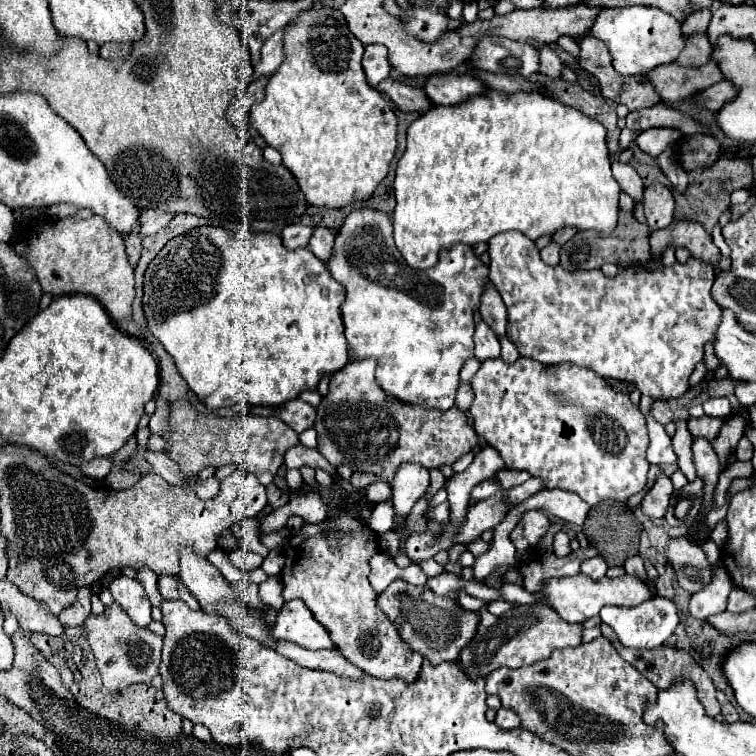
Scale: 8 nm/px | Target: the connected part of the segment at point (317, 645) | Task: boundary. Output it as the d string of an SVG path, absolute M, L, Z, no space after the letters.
M301 600L285 602L277 614L277 622L271 626L275 640L289 640L309 650L337 650L329 632L313 618L309 608Z

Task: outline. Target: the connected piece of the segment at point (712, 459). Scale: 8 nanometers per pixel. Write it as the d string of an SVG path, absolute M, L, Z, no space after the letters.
M693 438L691 452L693 452L693 464L697 470L697 476L709 482L715 482L719 476L719 458L711 448L711 444L705 438Z

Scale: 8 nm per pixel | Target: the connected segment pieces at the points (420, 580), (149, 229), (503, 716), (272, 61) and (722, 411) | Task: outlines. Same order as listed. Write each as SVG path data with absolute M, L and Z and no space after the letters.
M409 566L409 568L405 568L403 570L403 580L407 580L409 584L415 584L415 586L425 586L427 584L427 576L421 570L421 566Z
M143 210L139 216L139 224L141 224L141 238L147 238L151 234L157 234L161 228L165 228L171 222L173 214L169 212L161 212L161 210Z
M499 708L497 710L497 716L495 716L495 724L501 726L503 730L513 730L519 726L519 718L513 710L507 710L507 708Z
M283 30L275 32L263 44L261 60L259 60L259 64L253 66L253 80L263 78L265 74L273 74L281 62L283 62Z
M711 398L703 404L703 410L707 416L715 416L715 418L729 418L733 414L727 398Z

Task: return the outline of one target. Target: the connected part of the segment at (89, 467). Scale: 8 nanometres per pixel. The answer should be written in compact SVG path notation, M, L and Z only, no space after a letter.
M93 458L93 462L83 462L79 466L79 470L81 470L81 474L85 474L89 478L101 480L111 470L111 460L109 458Z

